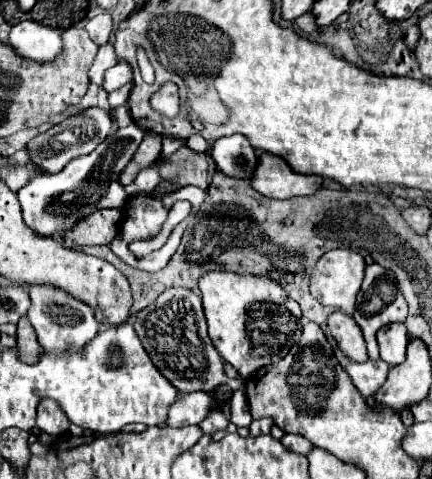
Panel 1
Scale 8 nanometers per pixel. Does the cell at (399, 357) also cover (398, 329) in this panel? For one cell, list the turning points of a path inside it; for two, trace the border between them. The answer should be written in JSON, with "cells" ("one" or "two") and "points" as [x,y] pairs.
{"cells":"one","points":[[396,343]]}

